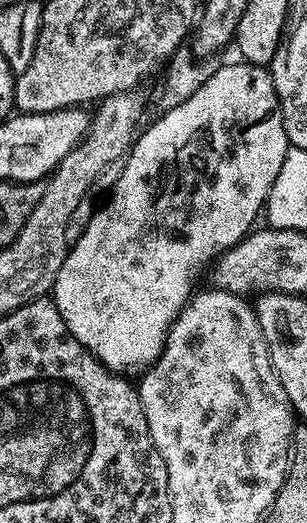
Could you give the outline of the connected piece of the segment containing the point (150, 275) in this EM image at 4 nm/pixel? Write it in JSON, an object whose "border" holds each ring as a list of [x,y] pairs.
{"border":[[[235,61],[217,66],[216,71],[194,92],[182,105],[163,112],[156,120],[135,136],[122,166],[116,176],[116,184],[110,189],[107,196],[108,204],[105,207],[97,206],[86,225],[85,232],[75,236],[74,242],[68,248],[66,261],[62,261],[62,269],[58,269],[58,277],[54,288],[56,307],[62,313],[70,333],[90,352],[95,355],[104,366],[117,373],[127,372],[127,367],[147,368],[155,363],[157,356],[163,350],[165,336],[173,320],[180,314],[181,308],[188,302],[193,294],[192,277],[203,263],[209,264],[216,256],[239,243],[245,235],[253,230],[256,218],[261,218],[265,210],[265,203],[279,169],[282,168],[283,159],[287,155],[290,146],[286,137],[286,129],[282,121],[282,109],[278,101],[278,93],[274,89],[274,81],[271,74],[263,66],[255,63]]]}

